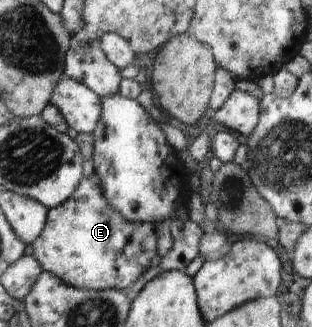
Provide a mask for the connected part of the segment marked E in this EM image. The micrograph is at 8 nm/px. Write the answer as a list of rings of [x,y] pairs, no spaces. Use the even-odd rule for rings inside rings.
[[[93,174],[91,177],[82,176],[80,183],[77,185],[75,192],[71,196],[54,209],[48,209],[47,222],[44,226],[44,229],[41,231],[41,234],[32,242],[34,248],[34,257],[37,259],[38,264],[43,271],[49,271],[51,274],[54,274],[57,278],[60,278],[65,284],[69,286],[74,286],[78,289],[87,289],[87,290],[128,290],[128,288],[135,283],[139,276],[143,275],[147,268],[150,266],[150,260],[153,255],[157,254],[157,231],[155,224],[150,222],[138,223],[127,221],[122,218],[121,214],[117,213],[109,206],[105,195],[103,194],[102,188],[99,184],[99,179],[97,175]]]

